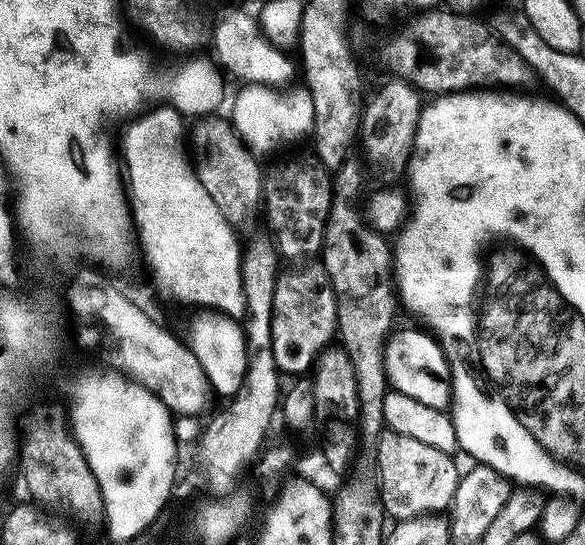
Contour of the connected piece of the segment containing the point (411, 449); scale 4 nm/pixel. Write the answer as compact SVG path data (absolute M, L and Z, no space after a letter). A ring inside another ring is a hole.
M390 429L382 430L381 440L377 443L377 478L381 488L381 505L385 508L386 516L390 520L415 519L418 515L442 512L454 502L459 472L453 464L454 456L441 452L432 445L423 444L415 437L405 436L403 433Z

